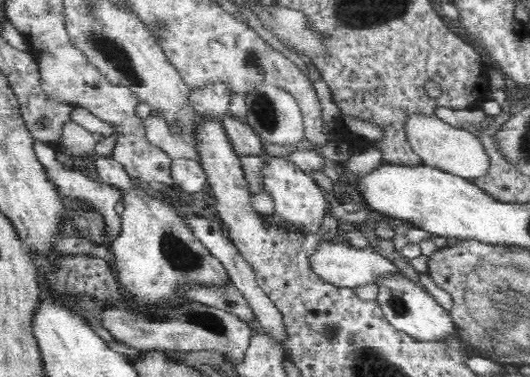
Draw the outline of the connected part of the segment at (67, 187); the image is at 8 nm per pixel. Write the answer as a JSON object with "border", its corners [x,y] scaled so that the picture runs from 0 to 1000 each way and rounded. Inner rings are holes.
{"border":[[[66,371],[62,387],[66,411],[72,416],[75,438],[79,438],[79,448],[87,448],[91,480],[98,480],[98,485],[106,491],[109,512],[113,512],[119,525],[132,523],[134,528],[155,533],[155,538],[164,538],[168,546],[189,562],[198,576],[204,618],[213,631],[223,631],[226,605],[230,605],[228,573],[225,565],[225,541],[232,531],[230,507],[211,491],[200,491],[192,483],[185,485],[175,475],[170,475],[170,464],[164,454],[147,440],[136,440],[125,432],[117,435],[106,427],[106,401],[102,401],[94,385]]]}

